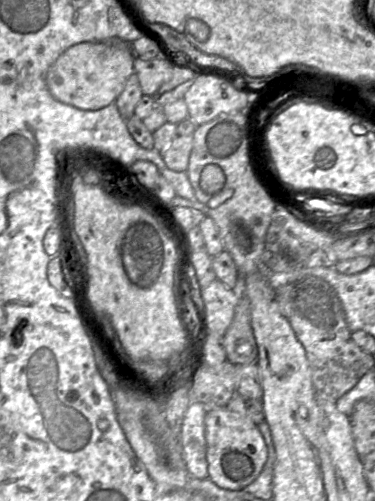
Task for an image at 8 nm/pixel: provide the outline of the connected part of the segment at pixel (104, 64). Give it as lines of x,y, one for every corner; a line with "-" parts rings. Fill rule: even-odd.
81,42
62,52
45,75
50,94
58,101
83,110
97,110
115,102
127,79
134,73
132,49
117,48
109,42

